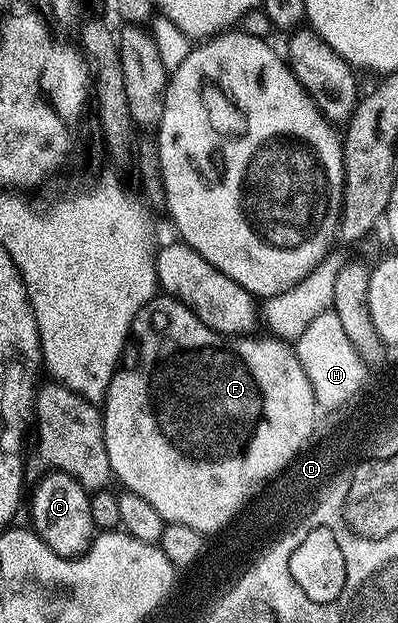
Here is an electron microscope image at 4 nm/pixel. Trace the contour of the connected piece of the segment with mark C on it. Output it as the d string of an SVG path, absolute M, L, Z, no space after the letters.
M61 471L45 473L42 476L33 491L32 530L37 532L56 555L61 555L64 559L75 559L85 553L95 538L89 504L90 492Z

